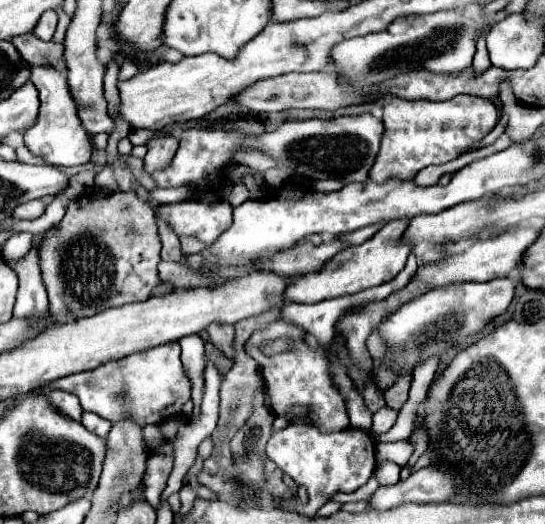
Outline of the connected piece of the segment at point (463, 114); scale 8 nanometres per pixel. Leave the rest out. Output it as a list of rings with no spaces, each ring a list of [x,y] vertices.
[[[455,96],[446,101],[433,102],[430,100],[405,100],[392,97],[383,107],[383,138],[381,138],[381,150],[377,154],[377,160],[369,172],[369,178],[373,182],[387,182],[389,178],[395,180],[413,180],[415,174],[421,168],[427,168],[431,164],[445,164],[449,160],[455,160],[459,154],[463,154],[469,146],[477,144],[481,138],[485,138],[497,124],[499,112],[491,100],[477,98],[477,96]]]

